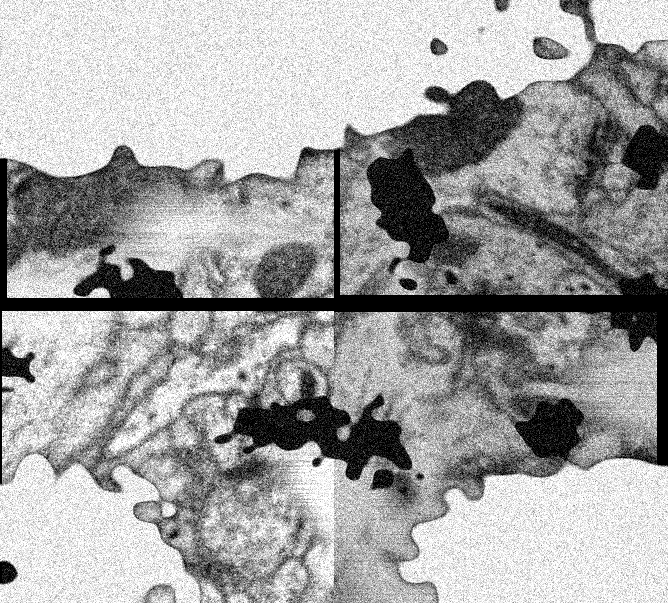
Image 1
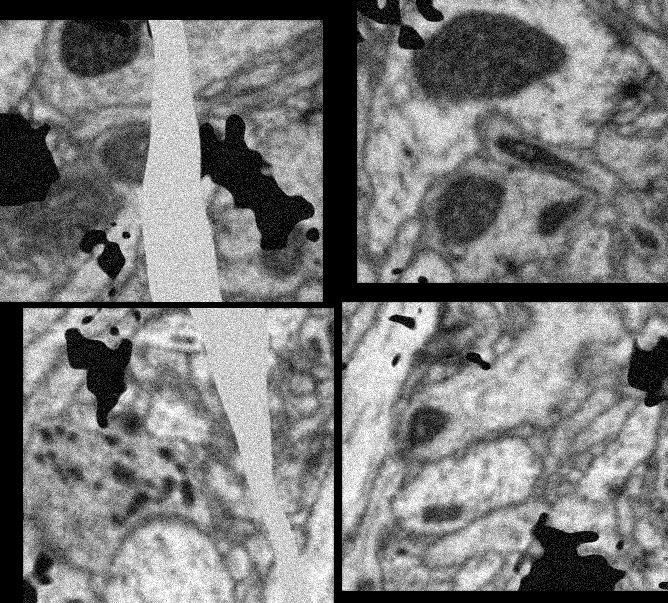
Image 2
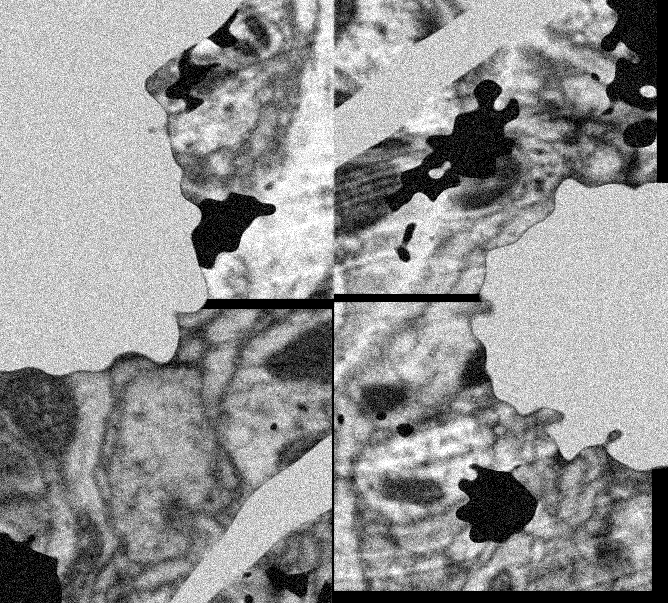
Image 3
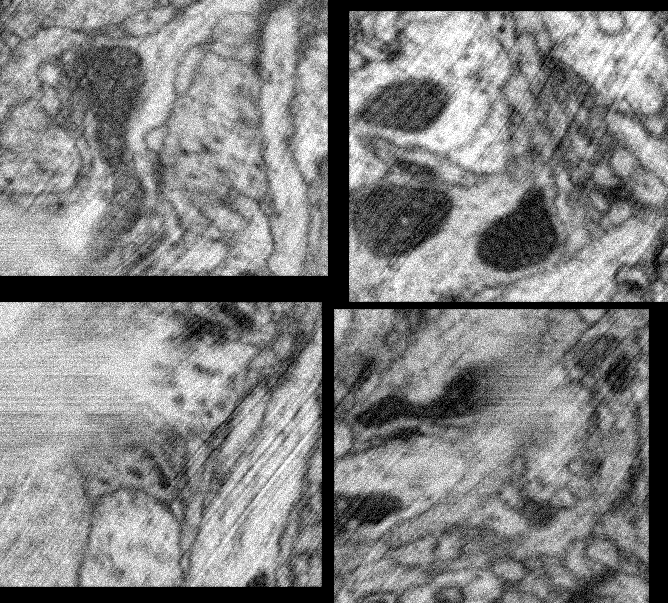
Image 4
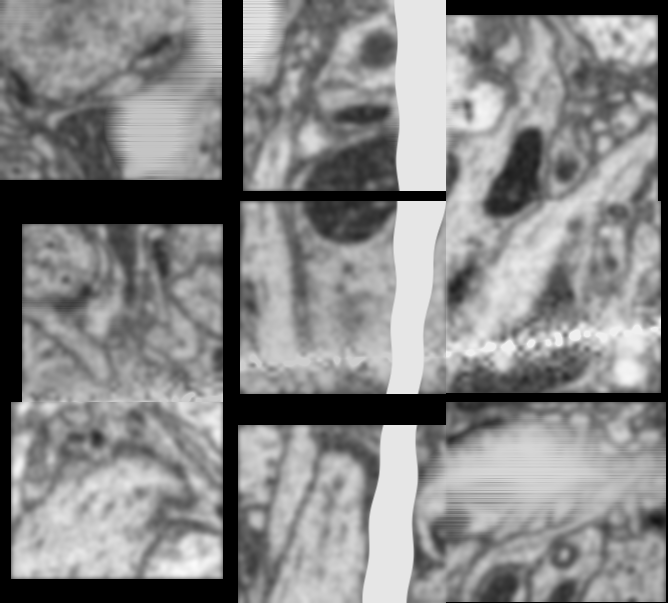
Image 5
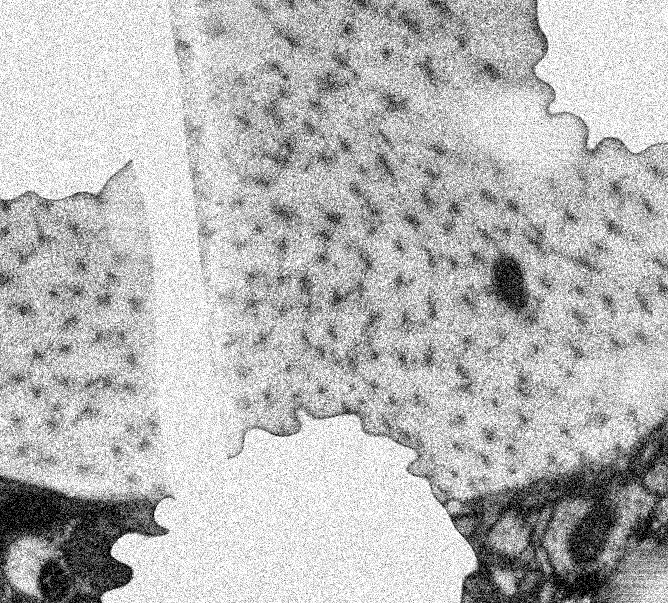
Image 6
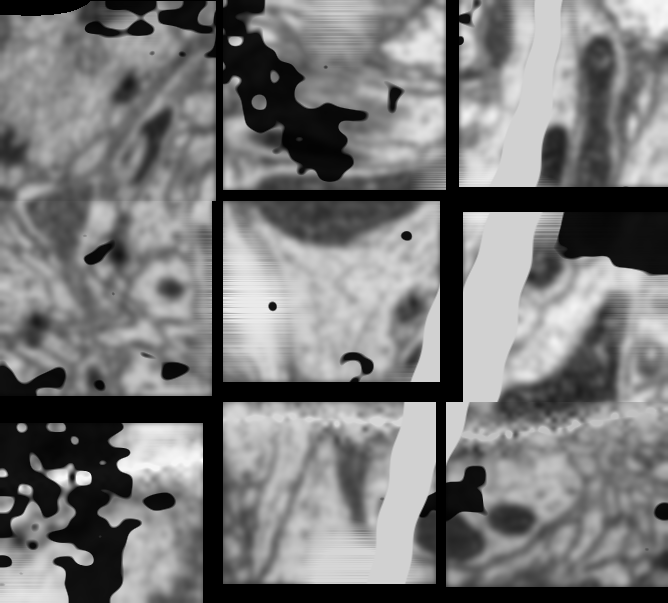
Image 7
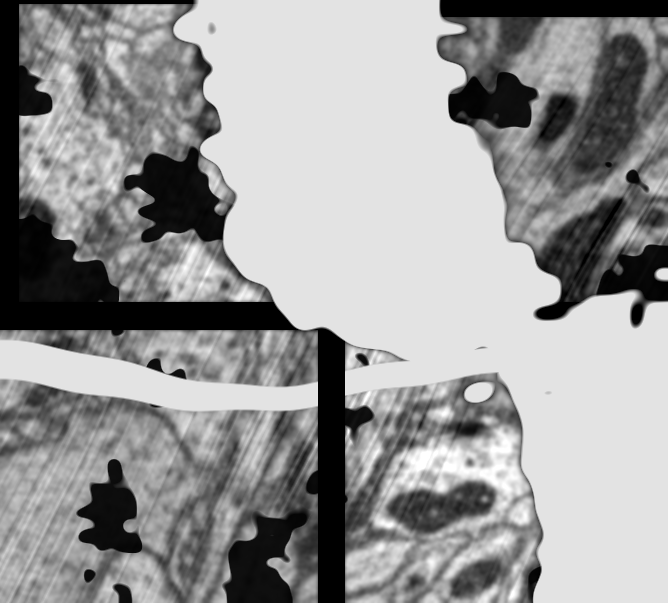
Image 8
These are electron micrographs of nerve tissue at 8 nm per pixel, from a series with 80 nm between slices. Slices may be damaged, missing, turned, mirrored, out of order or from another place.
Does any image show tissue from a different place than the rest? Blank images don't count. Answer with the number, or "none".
6

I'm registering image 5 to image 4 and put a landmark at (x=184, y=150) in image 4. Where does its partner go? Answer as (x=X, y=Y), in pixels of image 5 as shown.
(x=178, y=246)

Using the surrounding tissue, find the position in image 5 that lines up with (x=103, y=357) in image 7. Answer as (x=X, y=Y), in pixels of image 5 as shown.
(x=131, y=352)

